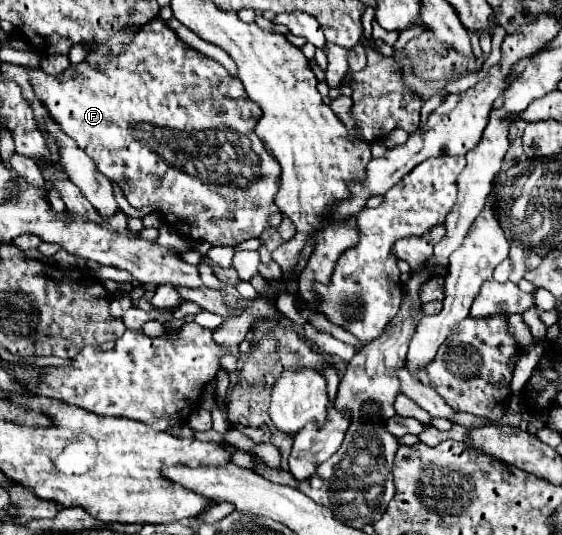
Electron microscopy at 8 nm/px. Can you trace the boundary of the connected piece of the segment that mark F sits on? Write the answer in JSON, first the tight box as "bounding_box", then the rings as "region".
{"bounding_box":[27,19,283,247],"region":[[[153,19],[145,27],[141,27],[141,31],[133,37],[133,41],[125,45],[107,65],[91,67],[87,63],[79,63],[79,65],[71,65],[59,77],[47,75],[41,67],[27,67],[27,77],[31,87],[35,89],[37,99],[47,107],[47,111],[57,121],[61,131],[69,135],[71,139],[75,139],[77,145],[95,161],[97,169],[123,189],[127,201],[137,209],[145,205],[155,205],[155,209],[159,209],[163,217],[169,219],[169,225],[177,229],[179,235],[185,235],[189,239],[201,239],[211,245],[235,247],[241,241],[257,239],[267,227],[277,227],[281,223],[283,215],[279,213],[279,207],[275,205],[275,193],[279,187],[279,163],[275,161],[275,157],[271,157],[271,153],[267,153],[259,137],[253,137],[255,121],[259,121],[259,105],[255,105],[247,97],[247,93],[243,93],[243,85],[239,85],[235,77],[231,77],[223,65],[219,65],[217,61],[205,57],[203,53],[183,43],[179,35],[165,21]]]}

